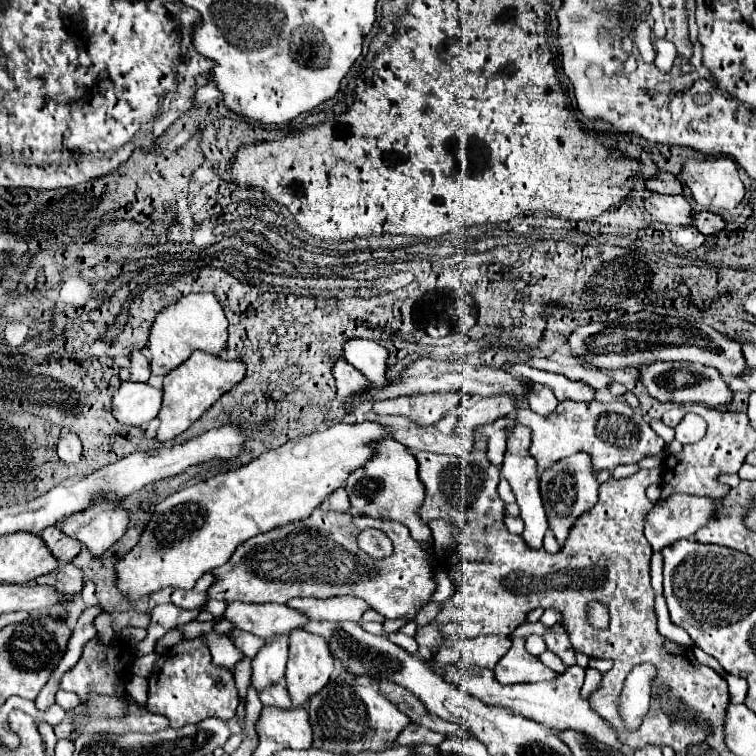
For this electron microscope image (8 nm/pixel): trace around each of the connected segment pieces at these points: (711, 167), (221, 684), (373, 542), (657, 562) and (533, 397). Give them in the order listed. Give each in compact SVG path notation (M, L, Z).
M729 157L691 159L683 165L681 179L689 187L693 199L703 207L733 209L745 195L737 165Z
M185 639L171 647L161 661L157 661L153 675L149 677L149 699L147 709L151 713L165 715L173 729L189 723L199 723L207 717L233 719L237 709L237 689L235 677L229 669L217 667L203 639Z
M370 529L362 531L359 535L359 547L377 559L393 553L393 547L382 542L382 538L378 538L378 534L370 534Z
M653 553L651 555L651 583L657 595L663 593L663 555L661 553Z
M539 385L537 387L537 391L533 391L531 395L529 395L529 407L535 411L535 413L539 413L539 415L551 415L553 411L555 411L555 407L557 407L557 397L553 395L553 391L549 389L549 387L543 387L543 385Z

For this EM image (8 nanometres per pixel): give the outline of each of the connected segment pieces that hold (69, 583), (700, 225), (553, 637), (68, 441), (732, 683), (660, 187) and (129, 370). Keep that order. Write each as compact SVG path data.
M69 561L69 563L63 563L61 567L57 567L55 571L37 577L35 581L41 585L55 585L57 591L73 597L83 587L83 571L79 567L75 567L73 561Z
M695 211L693 213L693 225L703 233L703 235L713 235L725 227L723 219L715 213L709 211Z
M559 623L553 625L553 631L547 633L543 639L545 639L545 643L549 645L549 649L551 649L567 667L575 665L573 647L571 647L571 643L569 643L569 637L567 637L565 629L563 629Z
M61 433L57 443L57 455L63 463L77 463L81 459L81 439L75 433Z
M727 675L725 679L729 683L731 703L745 703L745 699L747 699L747 681L743 677L733 677L733 675Z
M659 171L657 177L645 179L645 187L655 193L667 193L667 195L681 193L681 183L677 181L677 177L671 173L663 173L663 171Z
M131 351L131 365L121 369L121 379L127 381L147 381L151 371L149 371L149 359L141 351Z

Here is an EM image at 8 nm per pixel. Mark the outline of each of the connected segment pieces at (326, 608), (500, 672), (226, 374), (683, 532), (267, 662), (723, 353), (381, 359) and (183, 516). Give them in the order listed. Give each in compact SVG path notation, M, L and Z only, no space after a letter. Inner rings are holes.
M345 595L329 599L289 599L291 609L307 615L307 619L319 621L353 621L358 622L369 605L360 598Z
M515 637L511 649L507 651L505 659L497 663L495 675L499 683L539 683L539 681L555 681L557 671L545 667L537 657L527 653L525 649L525 639Z
M195 351L185 363L165 375L163 379L163 407L159 411L161 425L157 431L159 441L169 441L187 431L223 393L233 389L245 377L245 363L241 359L223 359L205 351Z
M671 495L669 499L665 499L665 503L655 505L653 511L649 511L645 519L645 537L651 543L653 551L661 551L677 539L693 539L695 533L705 527L713 517L717 517L717 505L713 499L697 495Z
M277 635L269 639L253 659L253 685L257 691L265 689L267 685L281 681L285 677L285 665L287 665L287 653L289 653L289 641L285 635Z
M639 311L621 315L617 321L607 323L587 323L577 327L569 339L585 339L585 353L579 355L587 367L595 369L623 369L655 361L695 361L701 365L715 367L723 377L737 377L745 371L745 359L741 355L741 345L703 321L665 317L653 311Z
M347 339L343 343L343 355L345 359L357 367L371 383L375 385L385 385L385 359L387 359L387 349L381 347L377 341L367 341L367 339Z
M363 421L363 423L337 423L325 431L311 433L307 437L299 437L293 441L287 441L283 447L267 451L253 459L249 465L243 465L239 469L219 473L207 481L201 481L197 485L191 485L165 501L161 501L155 507L155 513L151 521L145 527L145 533L141 535L141 541L133 551L129 551L121 561L117 563L117 587L121 593L125 593L129 599L139 599L143 595L151 595L153 591L159 591L161 587L173 587L173 589L191 589L195 581L229 561L229 555L233 555L235 547L241 545L251 535L265 533L273 527L281 527L285 523L293 523L297 519L307 519L315 507L337 487L345 483L345 479L361 465L365 465L373 451L373 441L377 439L389 439L389 431L381 423Z

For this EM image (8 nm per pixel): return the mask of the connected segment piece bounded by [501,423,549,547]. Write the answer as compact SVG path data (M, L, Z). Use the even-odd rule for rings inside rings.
M515 423L513 427L507 429L507 451L505 451L505 461L501 467L501 475L511 483L513 493L517 497L517 505L521 509L521 519L525 521L525 531L523 531L523 539L529 543L529 547L541 547L543 545L543 535L547 531L547 513L539 495L539 477L537 477L537 461L531 457L529 453L529 445L531 445L531 429Z

